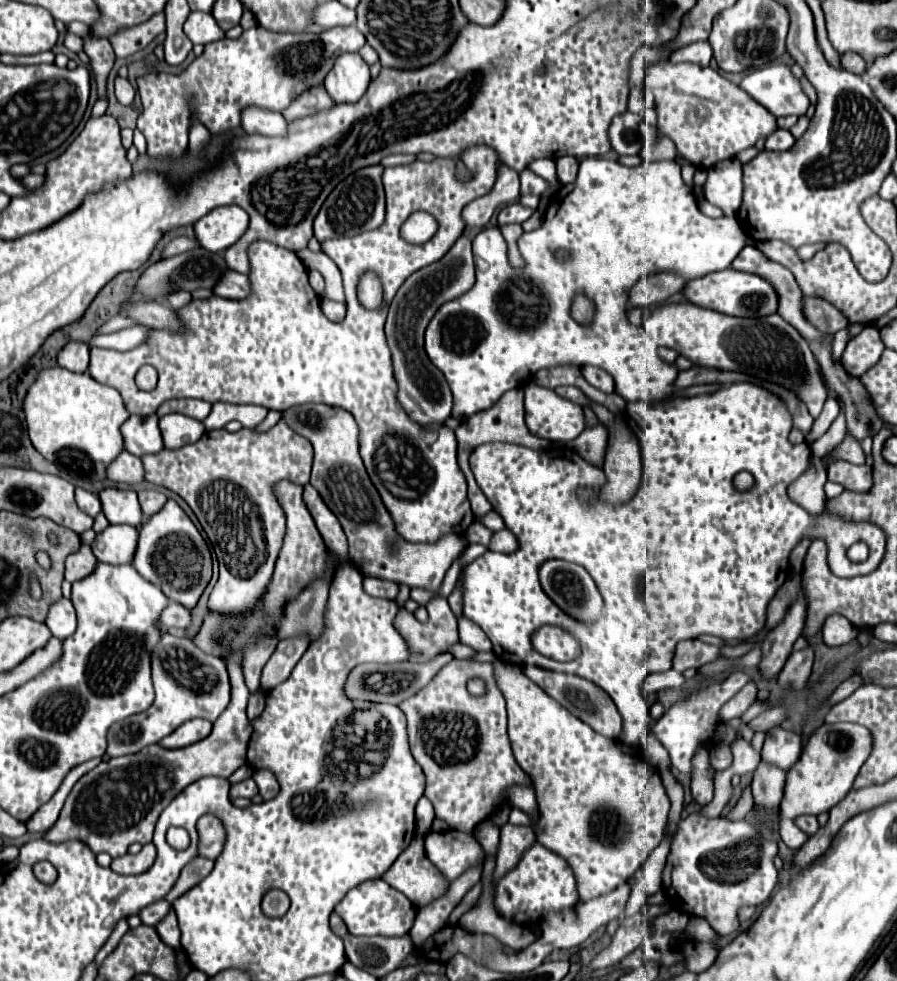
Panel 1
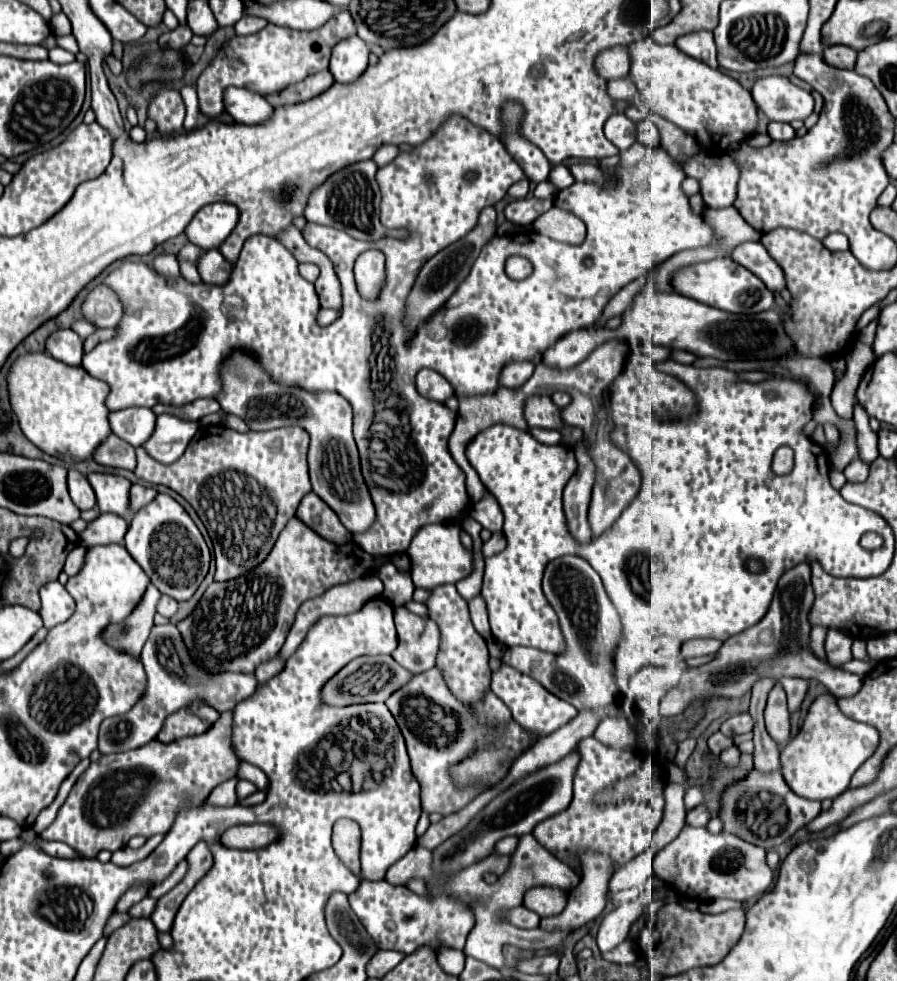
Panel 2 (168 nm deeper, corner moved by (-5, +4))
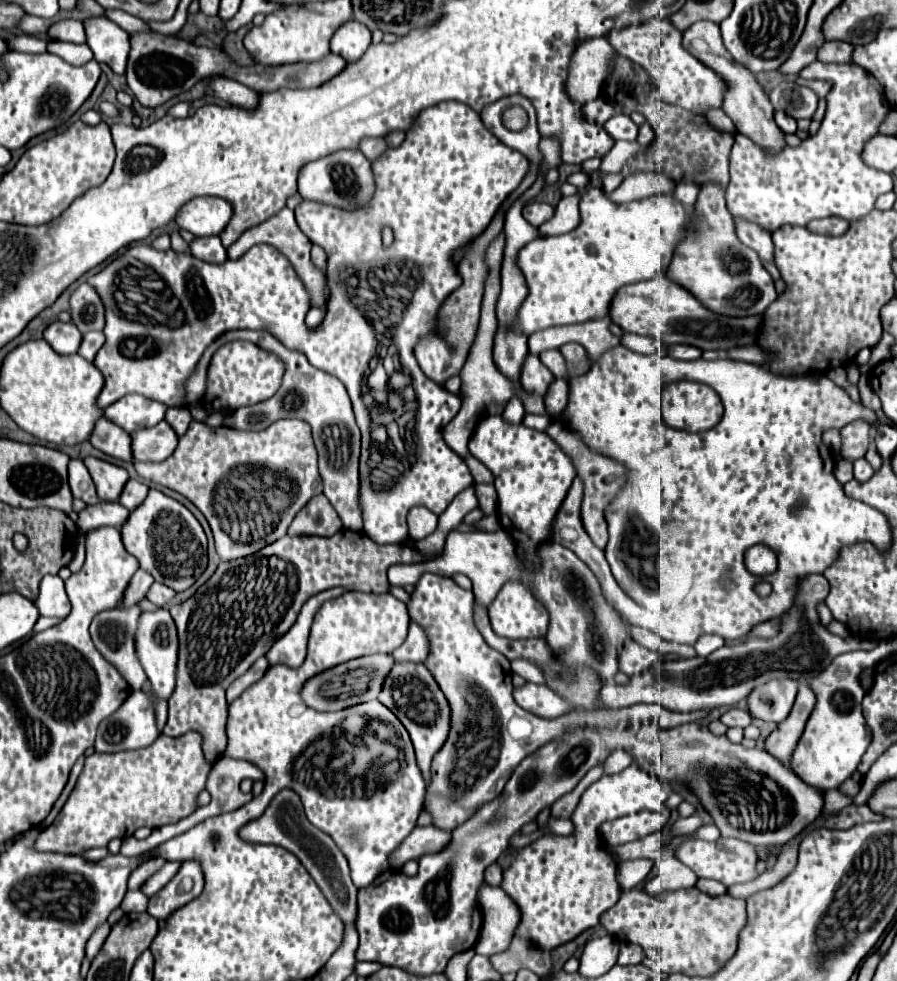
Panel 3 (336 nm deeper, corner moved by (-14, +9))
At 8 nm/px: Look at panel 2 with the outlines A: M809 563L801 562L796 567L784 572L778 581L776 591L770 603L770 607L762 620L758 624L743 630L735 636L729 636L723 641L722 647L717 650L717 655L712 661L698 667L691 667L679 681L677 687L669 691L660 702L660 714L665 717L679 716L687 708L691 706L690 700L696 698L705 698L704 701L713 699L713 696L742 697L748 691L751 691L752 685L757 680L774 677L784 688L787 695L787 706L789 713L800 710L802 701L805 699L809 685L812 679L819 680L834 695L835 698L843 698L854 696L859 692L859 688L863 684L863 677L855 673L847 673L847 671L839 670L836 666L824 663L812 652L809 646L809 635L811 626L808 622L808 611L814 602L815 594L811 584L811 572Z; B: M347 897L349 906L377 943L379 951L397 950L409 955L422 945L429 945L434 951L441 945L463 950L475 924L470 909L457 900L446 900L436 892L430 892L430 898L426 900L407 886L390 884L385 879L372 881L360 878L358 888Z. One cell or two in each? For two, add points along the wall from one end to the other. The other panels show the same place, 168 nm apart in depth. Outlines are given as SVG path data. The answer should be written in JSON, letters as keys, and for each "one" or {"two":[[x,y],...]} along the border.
{"A":{"two":[[778,681],[783,676],[803,676],[810,681]]},"B":"one"}

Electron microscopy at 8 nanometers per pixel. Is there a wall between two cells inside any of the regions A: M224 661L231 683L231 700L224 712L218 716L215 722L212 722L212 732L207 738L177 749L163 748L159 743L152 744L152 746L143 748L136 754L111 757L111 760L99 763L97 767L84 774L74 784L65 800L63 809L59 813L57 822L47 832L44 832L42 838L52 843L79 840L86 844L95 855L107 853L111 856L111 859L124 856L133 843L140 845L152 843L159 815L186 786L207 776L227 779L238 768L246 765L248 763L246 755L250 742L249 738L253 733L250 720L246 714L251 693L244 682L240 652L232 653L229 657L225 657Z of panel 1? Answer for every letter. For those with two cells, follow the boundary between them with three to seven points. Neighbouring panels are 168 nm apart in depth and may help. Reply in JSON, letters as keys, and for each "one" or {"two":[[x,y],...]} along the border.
{"A":"one"}

